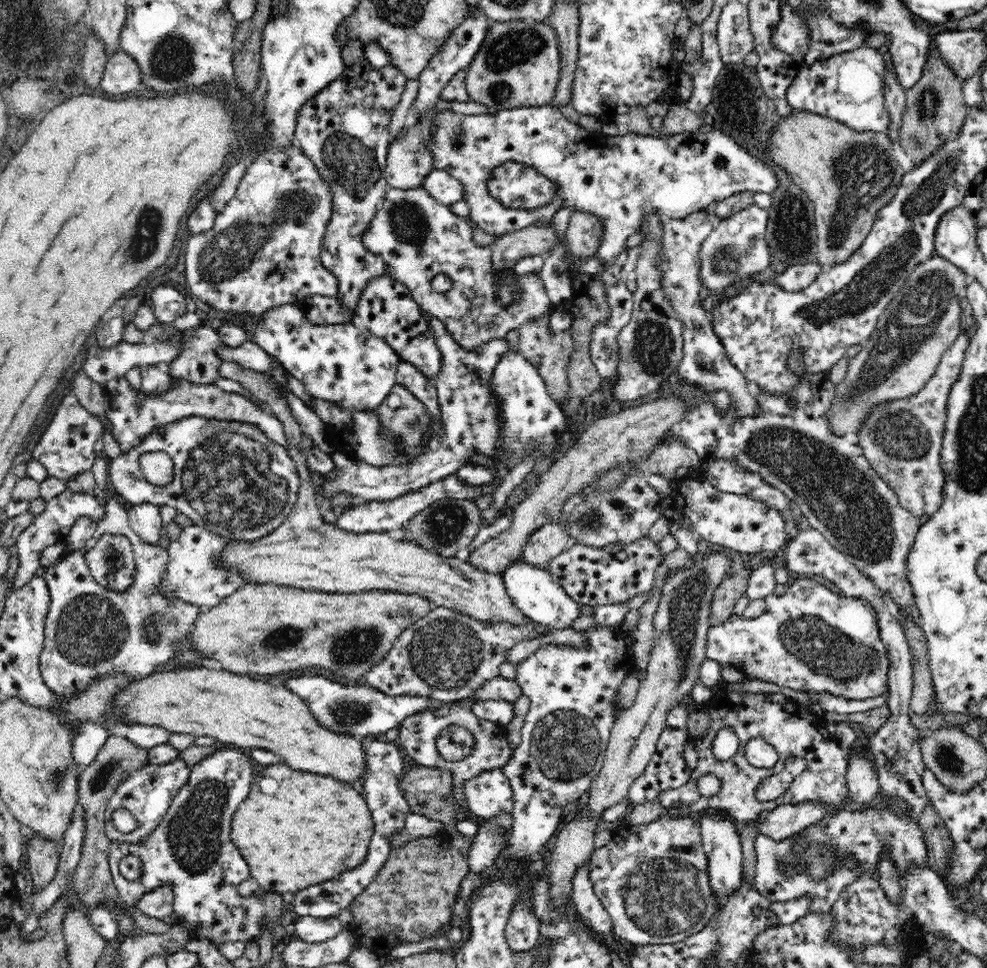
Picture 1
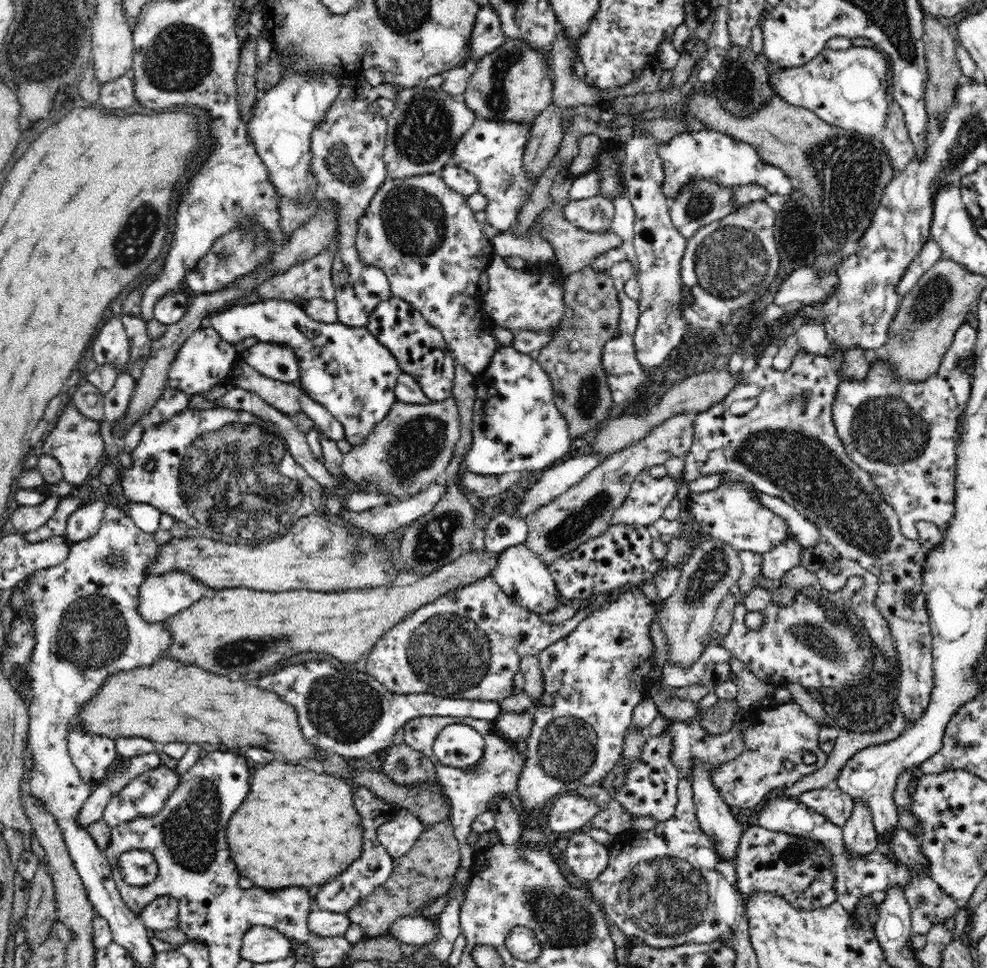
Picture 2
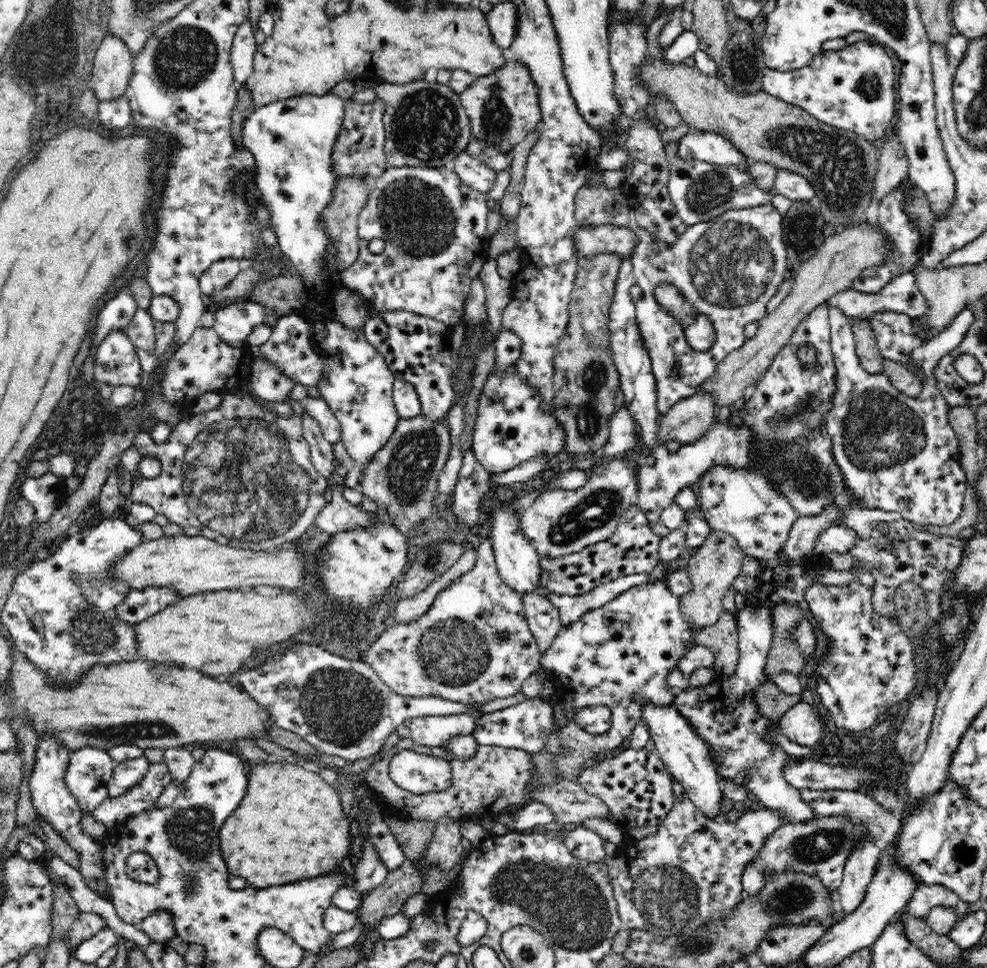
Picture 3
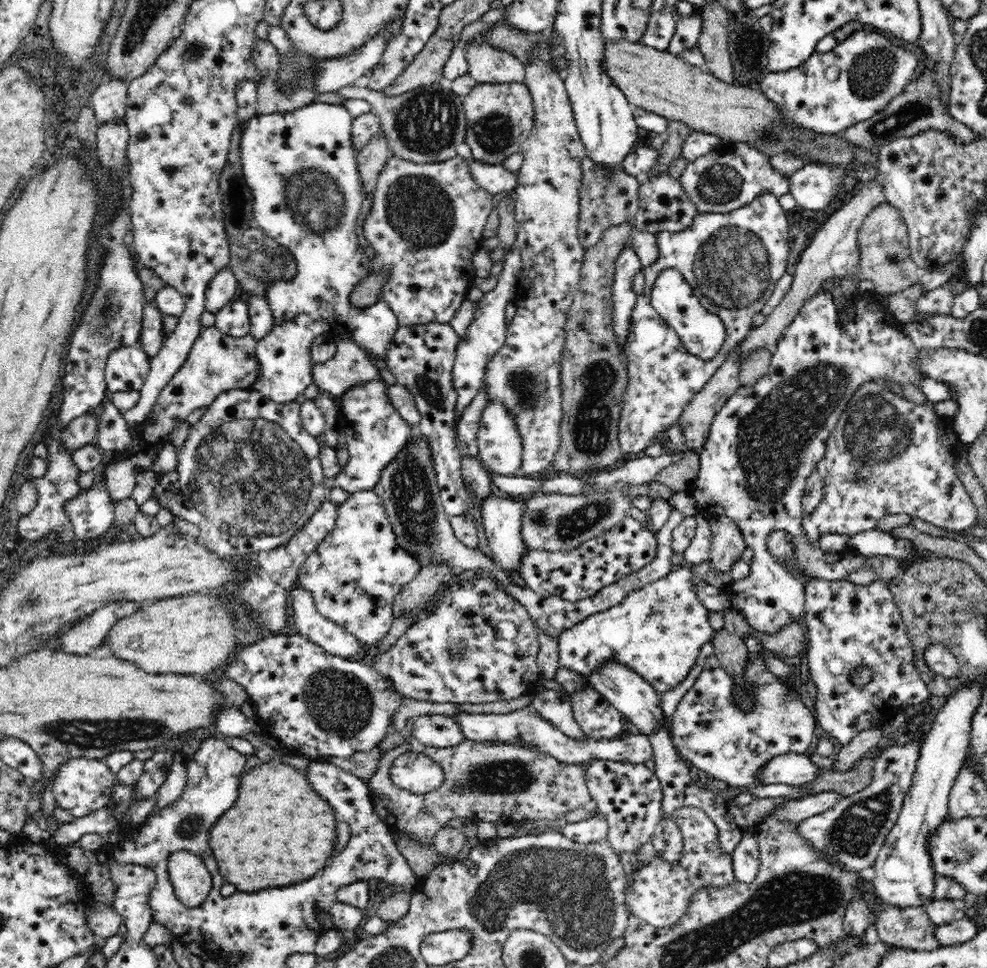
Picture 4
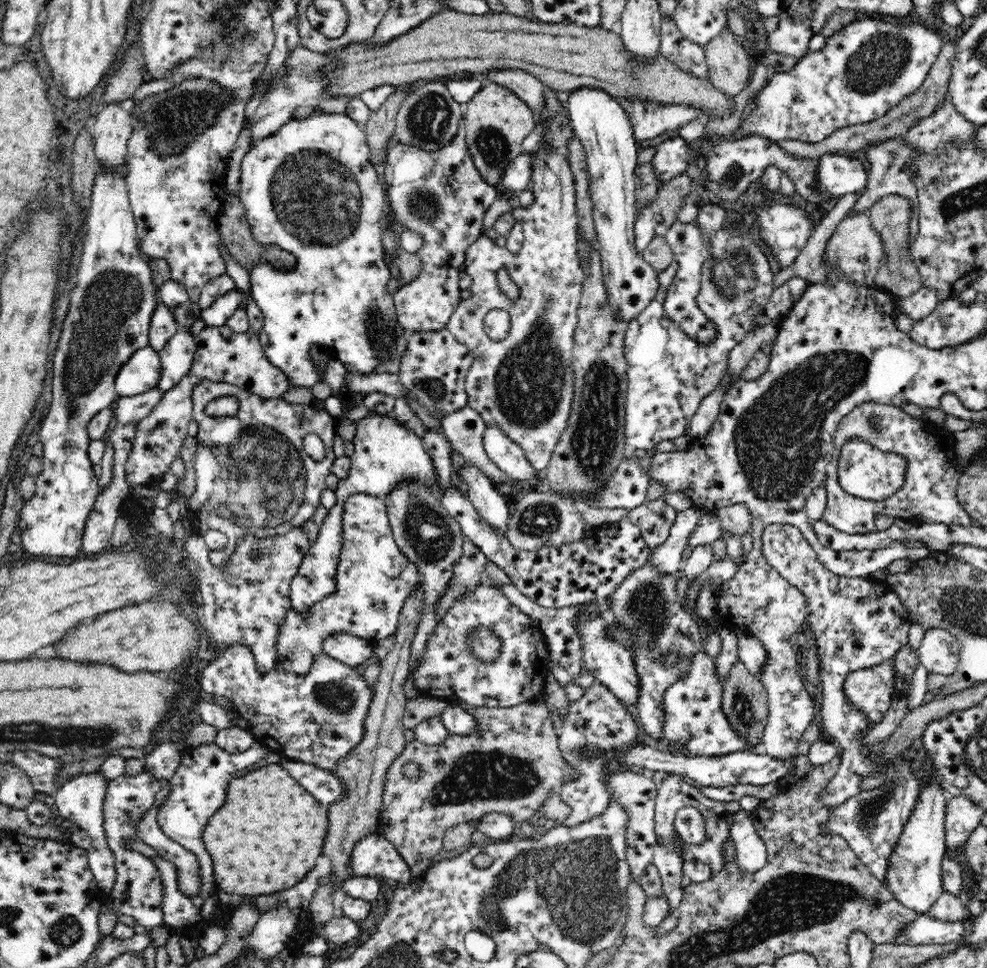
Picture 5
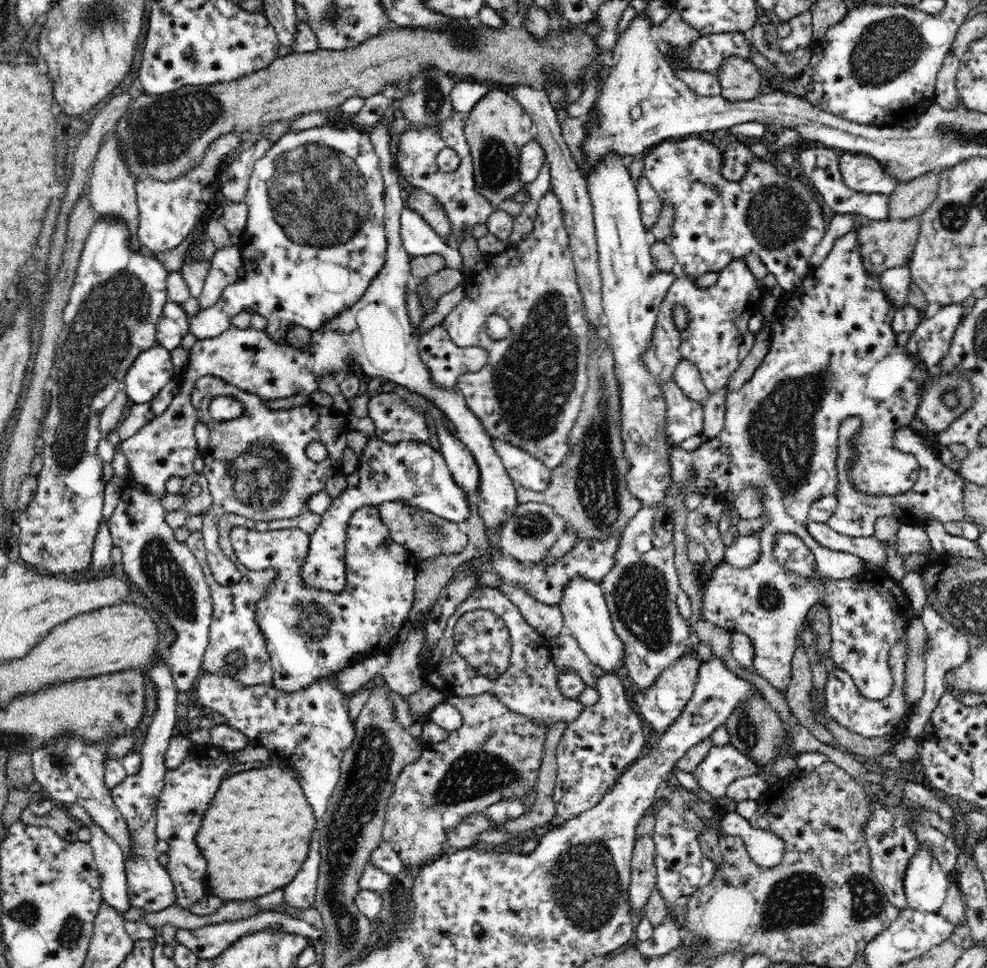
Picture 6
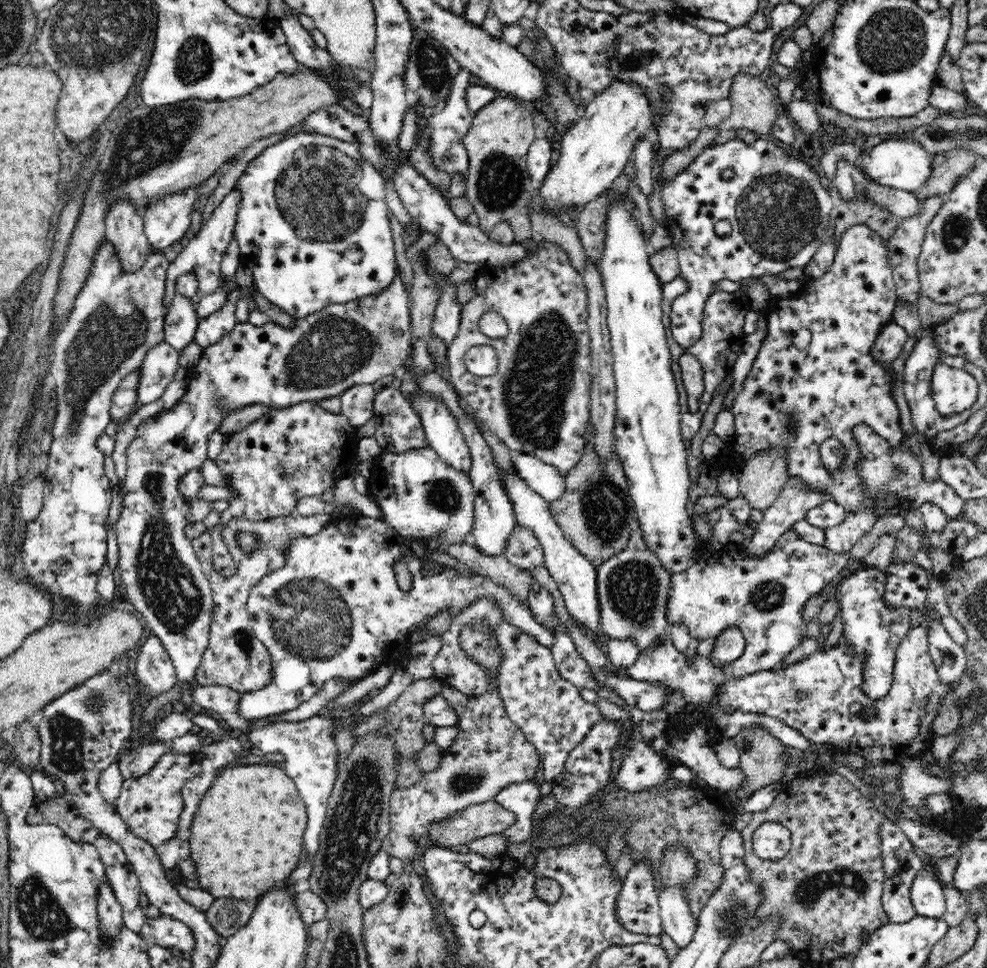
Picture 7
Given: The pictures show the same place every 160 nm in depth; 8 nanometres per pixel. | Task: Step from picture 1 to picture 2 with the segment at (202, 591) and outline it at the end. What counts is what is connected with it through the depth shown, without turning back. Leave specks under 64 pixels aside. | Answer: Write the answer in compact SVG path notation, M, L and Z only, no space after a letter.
M170 570L165 571L164 574L151 575L139 586L139 614L146 622L163 622L180 610L187 609L194 602L213 596L215 592L216 588L206 586L184 570Z

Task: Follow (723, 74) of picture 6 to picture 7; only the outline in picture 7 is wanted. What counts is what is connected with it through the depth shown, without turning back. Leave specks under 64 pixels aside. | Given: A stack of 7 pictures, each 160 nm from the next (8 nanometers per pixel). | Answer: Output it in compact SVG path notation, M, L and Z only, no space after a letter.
M741 72L737 75L730 86L729 101L732 108L728 119L724 120L720 126L716 129L712 129L712 136L717 136L722 130L736 129L753 131L760 138L769 139L772 138L772 128L776 124L776 120L782 113L780 110L780 103L776 98L776 92L772 87L768 86L768 83L764 80L764 77L758 78L752 75L746 75Z

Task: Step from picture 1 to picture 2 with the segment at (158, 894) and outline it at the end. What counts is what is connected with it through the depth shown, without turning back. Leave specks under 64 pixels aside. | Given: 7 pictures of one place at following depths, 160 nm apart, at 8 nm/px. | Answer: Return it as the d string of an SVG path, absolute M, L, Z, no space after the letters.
M162 896L143 909L140 918L149 932L179 928L179 903L170 896Z

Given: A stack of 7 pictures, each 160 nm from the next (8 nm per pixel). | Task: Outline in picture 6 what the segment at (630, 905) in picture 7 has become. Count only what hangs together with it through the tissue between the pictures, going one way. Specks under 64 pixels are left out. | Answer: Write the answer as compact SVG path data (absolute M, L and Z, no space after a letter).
M652 835L636 840L631 862L631 886L628 895L632 902L632 912L636 916L644 913L652 891L657 885L655 865L655 842Z

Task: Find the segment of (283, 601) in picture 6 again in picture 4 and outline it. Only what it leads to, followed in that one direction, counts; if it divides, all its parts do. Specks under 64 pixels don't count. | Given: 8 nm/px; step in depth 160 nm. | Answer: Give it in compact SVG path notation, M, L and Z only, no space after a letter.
M360 491L349 494L346 502L338 506L334 530L300 566L297 583L312 593L316 610L325 619L346 629L362 644L374 644L382 640L392 626L395 596L403 584L410 582L420 572L420 568L417 558L400 547L381 498L374 491Z

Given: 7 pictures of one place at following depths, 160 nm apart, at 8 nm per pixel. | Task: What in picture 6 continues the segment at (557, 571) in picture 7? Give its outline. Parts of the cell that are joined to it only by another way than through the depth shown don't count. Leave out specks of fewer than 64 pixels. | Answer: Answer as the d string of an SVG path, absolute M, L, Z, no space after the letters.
M574 575L565 584L558 605L563 614L566 631L576 639L580 649L588 655L588 660L593 665L602 667L606 673L620 672L621 675L626 675L623 666L623 642L614 630L601 585L582 575Z

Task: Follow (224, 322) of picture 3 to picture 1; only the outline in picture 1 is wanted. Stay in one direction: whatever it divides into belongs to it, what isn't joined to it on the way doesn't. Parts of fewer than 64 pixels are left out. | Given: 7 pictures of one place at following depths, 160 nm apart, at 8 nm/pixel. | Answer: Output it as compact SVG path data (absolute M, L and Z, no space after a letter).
M287 304L282 306L277 306L274 309L268 310L266 316L264 316L262 321L256 322L254 326L251 326L249 330L247 327L242 326L249 333L249 340L254 341L260 348L264 349L271 357L276 358L279 364L294 378L297 378L304 384L306 390L310 393L310 396L313 398L322 398L327 399L328 402L333 402L334 405L337 403L340 404L340 407L344 407L346 411L352 411L353 408L359 408L360 411L377 411L378 406L384 402L384 398L390 394L392 386L396 382L397 366L401 360L395 350L392 350L392 347L379 336L376 336L373 332L370 332L368 329L357 327L353 322L342 323L342 324L314 324L308 320L308 317L304 314L304 311L298 306L298 304Z

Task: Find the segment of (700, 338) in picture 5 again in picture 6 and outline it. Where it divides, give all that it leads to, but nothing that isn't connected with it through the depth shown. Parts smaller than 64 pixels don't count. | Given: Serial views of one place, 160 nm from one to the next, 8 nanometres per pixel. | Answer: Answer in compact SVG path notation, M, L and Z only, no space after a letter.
M687 136L676 142L668 140L658 143L644 157L644 164L644 177L650 181L650 184L654 187L654 190L656 190L661 200L674 209L673 227L671 235L666 239L666 242L672 247L673 253L675 254L678 270L683 271L690 280L692 277L698 277L702 274L706 274L706 272L722 270L724 266L728 266L728 262L732 262L732 260L736 258L746 258L750 252L758 254L760 260L766 265L768 272L774 274L778 285L780 285L784 291L792 291L811 273L809 258L812 256L816 246L820 244L826 232L826 220L824 219L822 206L819 203L821 200L815 194L815 191L809 185L805 184L803 179L799 177L791 178L790 175L778 172L778 168L772 164L771 158L756 156L746 174L738 182L730 182L720 173L720 168L722 168L722 151L720 151L720 148L710 141L704 141L696 136L692 138Z

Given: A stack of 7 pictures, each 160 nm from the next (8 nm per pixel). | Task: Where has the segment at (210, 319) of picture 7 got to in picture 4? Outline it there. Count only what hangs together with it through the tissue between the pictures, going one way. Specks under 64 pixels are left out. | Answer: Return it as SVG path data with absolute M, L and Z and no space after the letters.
M308 103L308 106L302 106L296 108L296 110L283 112L277 111L274 114L262 114L256 115L254 118L250 118L243 130L240 145L240 156L242 163L243 175L245 183L250 189L253 196L254 207L254 219L258 223L258 226L272 239L274 239L278 246L282 245L284 252L288 250L288 254L292 254L292 262L296 261L297 273L290 283L274 284L270 293L270 310L274 317L274 326L272 330L264 336L261 341L256 342L255 356L258 363L260 363L260 376L256 378L254 382L254 389L260 391L262 395L268 397L268 400L274 401L280 404L292 402L296 400L297 396L300 396L314 382L312 379L312 364L314 363L310 354L310 346L314 342L314 338L321 336L337 342L342 336L351 338L365 354L375 354L373 357L378 360L385 360L385 351L388 350L389 339L392 338L393 331L399 326L398 319L392 309L388 305L384 304L382 300L378 301L372 306L367 306L365 309L354 307L350 303L350 292L352 288L364 280L369 275L368 264L370 263L370 257L364 254L364 250L358 243L358 234L356 228L358 228L358 216L362 210L362 204L364 204L364 191L362 191L362 181L360 181L360 173L358 173L358 161L356 149L352 147L352 115L344 108L343 104L334 105L327 103Z

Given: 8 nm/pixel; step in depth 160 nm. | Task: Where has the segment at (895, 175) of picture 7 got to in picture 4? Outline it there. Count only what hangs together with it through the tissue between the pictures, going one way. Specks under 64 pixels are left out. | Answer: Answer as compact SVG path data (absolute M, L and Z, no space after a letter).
M808 165L789 177L789 193L798 206L808 210L826 209L844 182L844 170L828 165Z

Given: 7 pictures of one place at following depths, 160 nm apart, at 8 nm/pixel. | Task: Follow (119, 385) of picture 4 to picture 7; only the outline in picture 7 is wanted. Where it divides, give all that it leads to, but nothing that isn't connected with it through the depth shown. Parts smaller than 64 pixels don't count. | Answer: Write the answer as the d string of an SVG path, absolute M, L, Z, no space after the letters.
M161 342L146 352L140 366L140 382L136 397L139 405L147 405L158 400L168 384L174 383L181 351L172 345Z

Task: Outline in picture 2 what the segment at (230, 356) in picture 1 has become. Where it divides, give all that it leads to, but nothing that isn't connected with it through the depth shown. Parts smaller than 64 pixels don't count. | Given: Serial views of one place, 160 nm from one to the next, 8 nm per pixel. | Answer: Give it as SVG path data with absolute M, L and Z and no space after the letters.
M258 341L248 347L242 357L254 370L268 378L287 383L299 379L300 365L296 353L288 345Z

